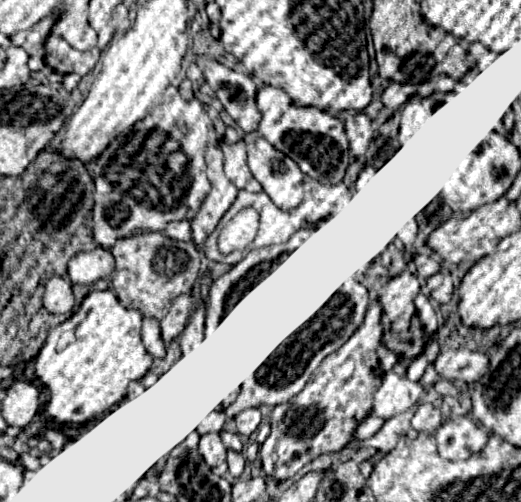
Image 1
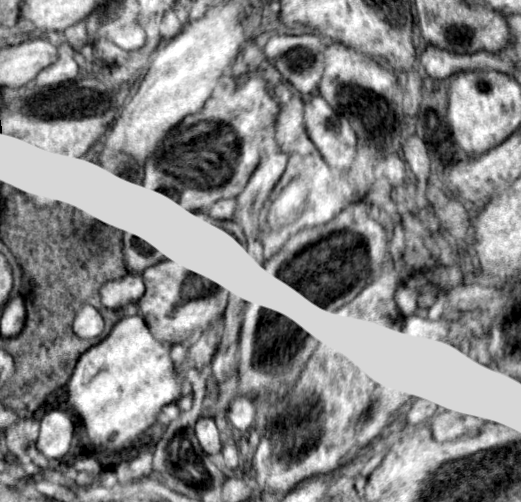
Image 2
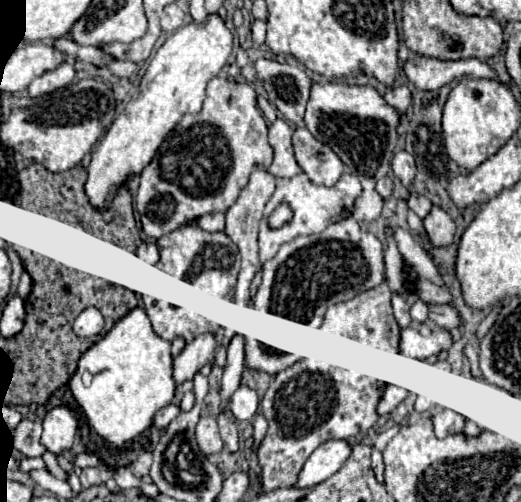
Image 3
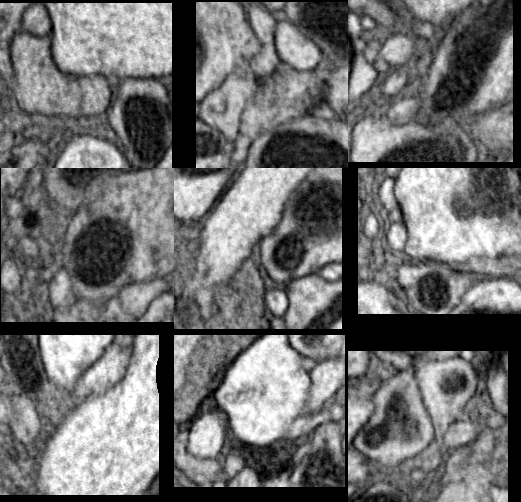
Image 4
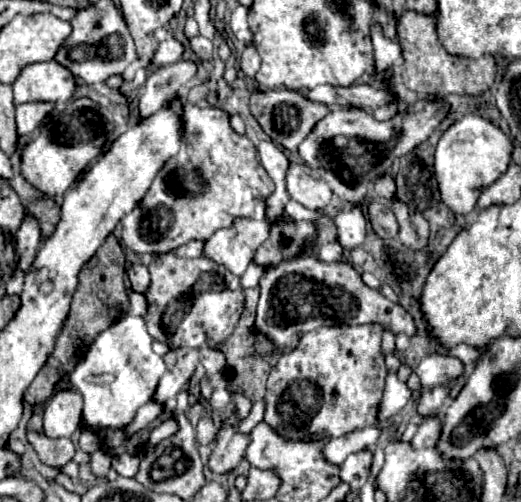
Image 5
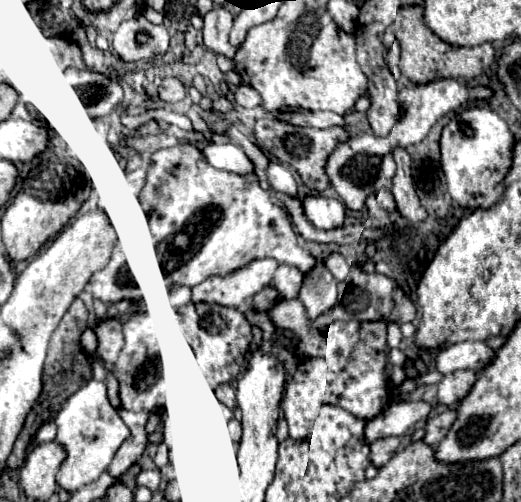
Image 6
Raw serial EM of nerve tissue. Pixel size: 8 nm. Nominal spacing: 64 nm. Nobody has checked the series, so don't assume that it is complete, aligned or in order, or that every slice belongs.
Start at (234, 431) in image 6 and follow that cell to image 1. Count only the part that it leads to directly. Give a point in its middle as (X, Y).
(248, 422)

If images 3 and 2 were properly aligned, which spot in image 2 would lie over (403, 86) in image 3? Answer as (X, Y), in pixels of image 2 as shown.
(415, 68)

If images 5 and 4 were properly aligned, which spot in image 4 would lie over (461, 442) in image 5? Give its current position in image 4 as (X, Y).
(429, 121)

